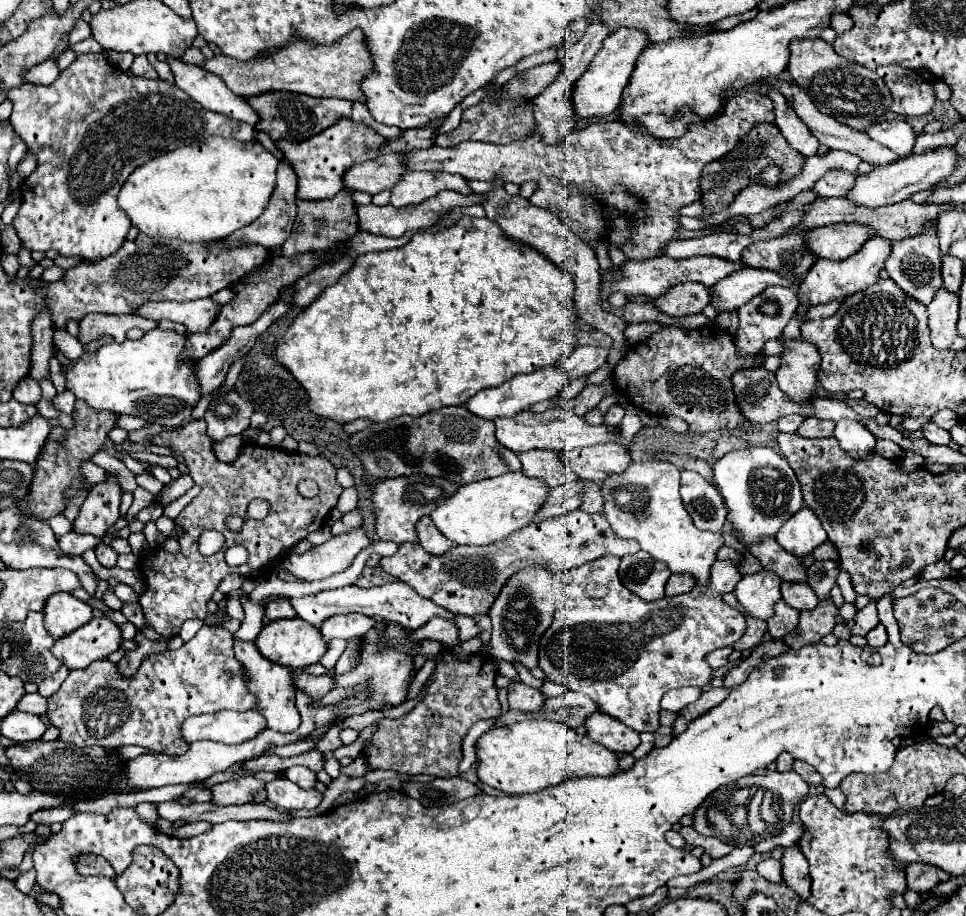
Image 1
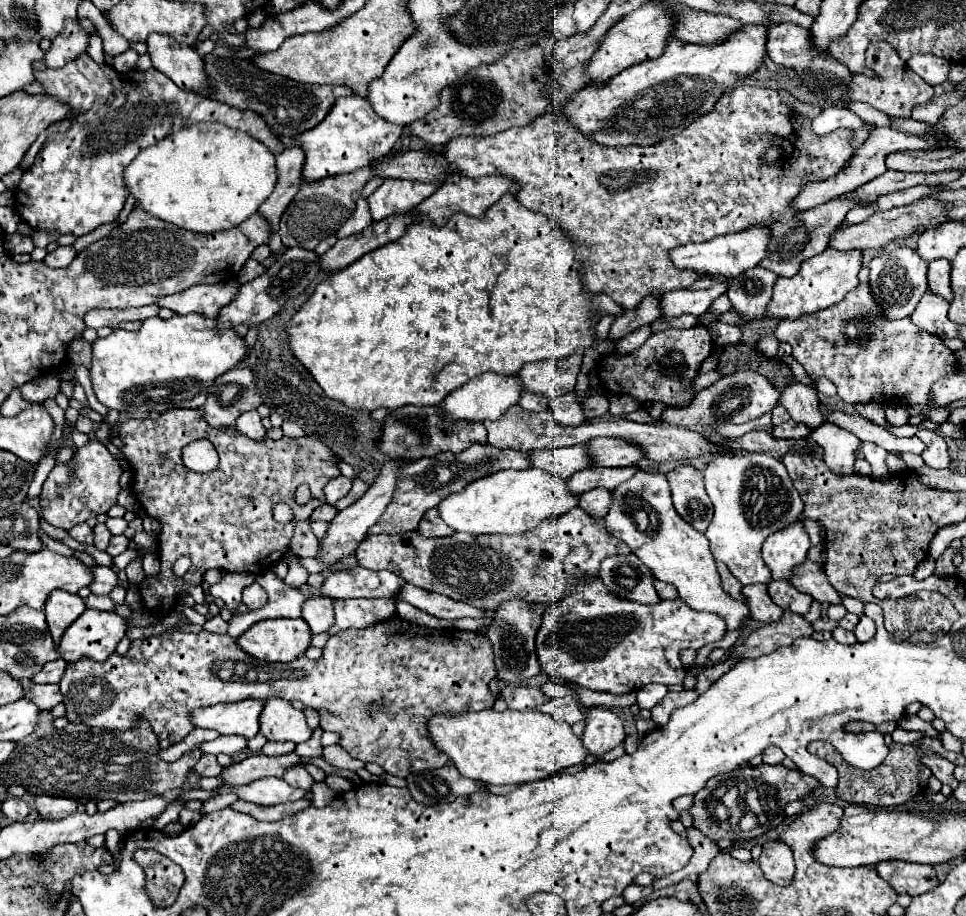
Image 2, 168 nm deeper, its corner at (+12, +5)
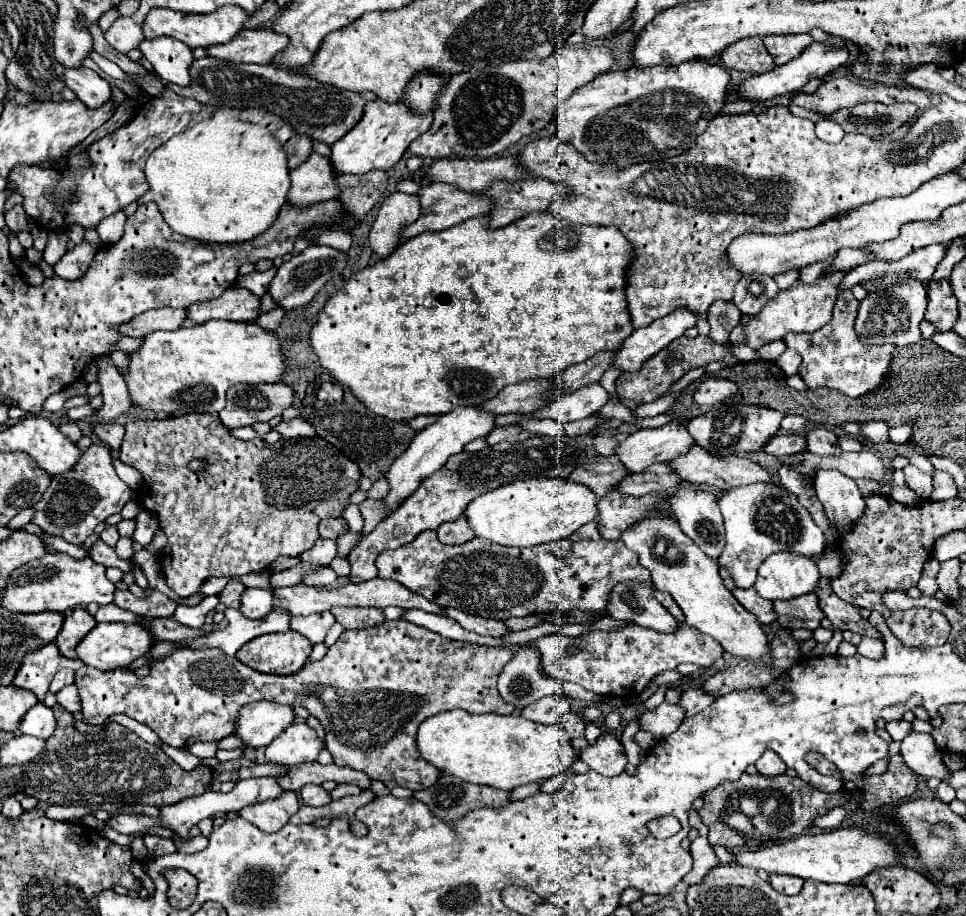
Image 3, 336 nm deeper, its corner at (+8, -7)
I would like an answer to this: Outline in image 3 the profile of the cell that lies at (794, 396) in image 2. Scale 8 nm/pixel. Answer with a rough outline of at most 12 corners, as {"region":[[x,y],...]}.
{"region":[[817,425],[807,431],[807,451],[839,455],[835,433]]}

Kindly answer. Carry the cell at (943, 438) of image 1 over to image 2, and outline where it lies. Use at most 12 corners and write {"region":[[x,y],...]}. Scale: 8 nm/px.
{"region":[[925,427],[917,431],[927,449],[923,461],[933,469],[949,467],[945,439]]}

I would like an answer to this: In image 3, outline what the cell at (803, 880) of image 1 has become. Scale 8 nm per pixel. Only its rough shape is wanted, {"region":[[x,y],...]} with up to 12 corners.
{"region":[[771,875],[769,883],[783,895],[797,895],[805,881]]}

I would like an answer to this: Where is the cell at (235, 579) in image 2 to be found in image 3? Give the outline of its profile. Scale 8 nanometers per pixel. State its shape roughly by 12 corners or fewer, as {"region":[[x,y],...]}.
{"region":[[218,596],[205,597],[195,607],[177,605],[173,619],[202,628],[216,608]]}

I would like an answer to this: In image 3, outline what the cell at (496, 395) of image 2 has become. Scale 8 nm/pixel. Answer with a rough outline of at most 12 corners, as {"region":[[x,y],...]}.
{"region":[[457,407],[419,431],[389,469],[395,511],[463,445],[485,437],[495,415]]}

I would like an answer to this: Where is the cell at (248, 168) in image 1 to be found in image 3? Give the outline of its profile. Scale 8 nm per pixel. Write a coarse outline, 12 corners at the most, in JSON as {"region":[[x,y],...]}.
{"region":[[201,104],[145,163],[175,233],[243,243],[291,187],[280,117]]}

